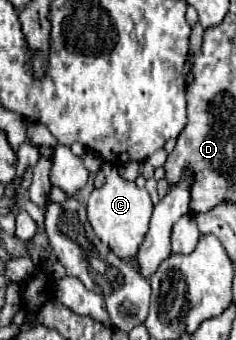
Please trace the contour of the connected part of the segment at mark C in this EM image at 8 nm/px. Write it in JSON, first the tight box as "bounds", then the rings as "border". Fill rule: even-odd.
{"bounds":[87,165,153,259],"border":[[[103,165],[105,173],[105,183],[99,189],[93,189],[87,201],[87,217],[89,223],[95,231],[95,235],[109,245],[109,249],[119,257],[119,259],[131,259],[137,255],[139,245],[147,233],[153,203],[149,199],[147,189],[139,189],[135,181],[127,181],[117,173],[117,167],[113,165]]]}

